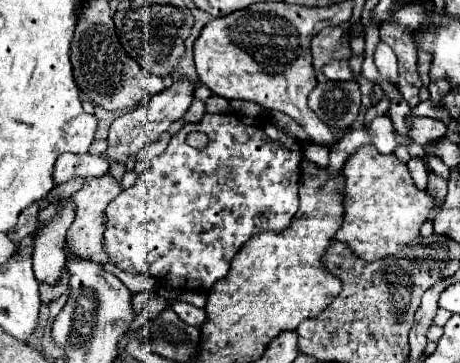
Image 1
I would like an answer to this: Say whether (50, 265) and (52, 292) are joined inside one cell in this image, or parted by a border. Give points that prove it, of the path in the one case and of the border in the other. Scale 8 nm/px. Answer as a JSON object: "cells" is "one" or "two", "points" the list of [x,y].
{"cells":"two","points":[[40,284],[42,284],[42,282],[55,284],[60,279],[62,268],[66,266]]}

